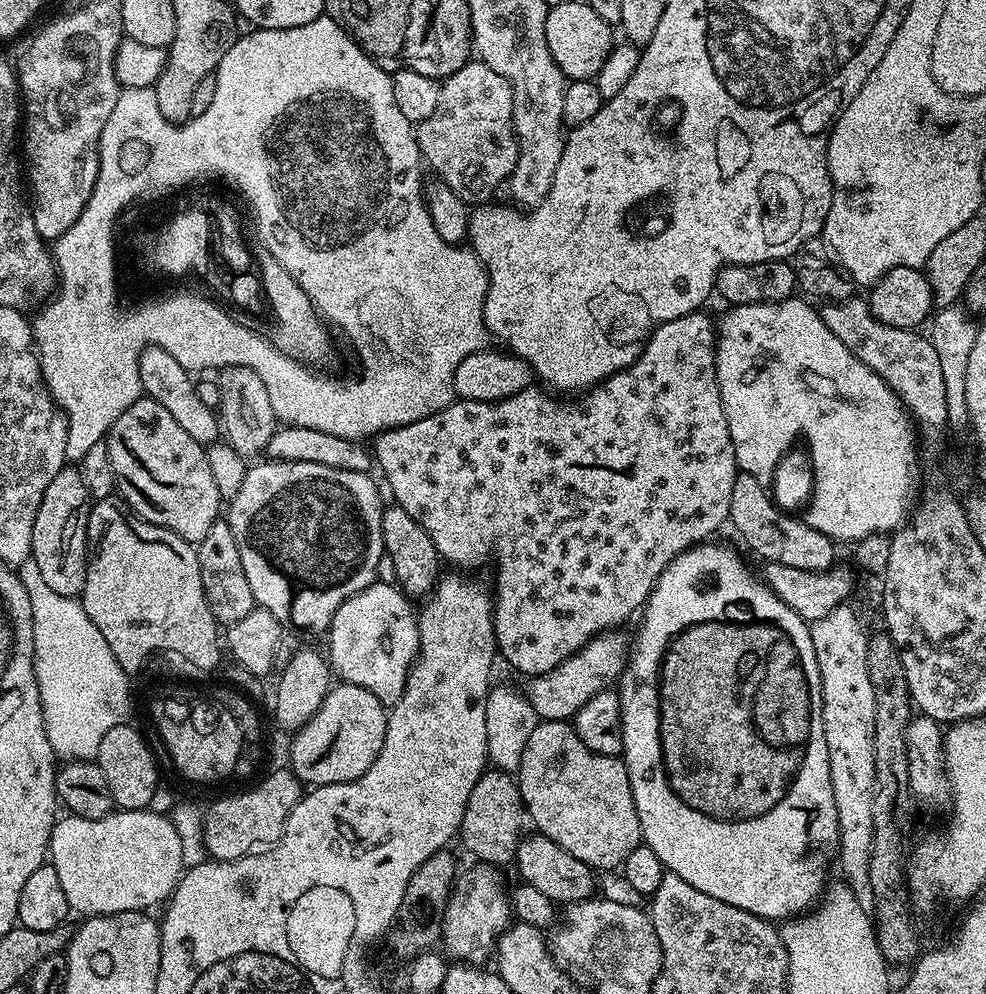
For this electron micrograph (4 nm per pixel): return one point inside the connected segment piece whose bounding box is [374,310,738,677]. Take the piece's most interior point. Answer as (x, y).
(588, 499)

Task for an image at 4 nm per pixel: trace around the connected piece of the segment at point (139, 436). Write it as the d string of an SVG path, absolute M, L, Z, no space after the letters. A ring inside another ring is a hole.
M147 398L136 400L120 415L118 422L114 422L107 434L106 443L110 466L114 466L116 475L116 492L131 506L133 512L154 526L162 526L178 534L190 545L195 546L202 538L206 538L210 526L214 526L222 512L218 485L210 472L205 445L194 442L194 438L190 438L190 434L186 434L186 430L174 422L166 406Z

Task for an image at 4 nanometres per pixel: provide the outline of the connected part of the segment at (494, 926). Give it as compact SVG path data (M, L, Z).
M475 866L469 872L461 871L455 881L452 894L448 898L444 910L444 931L442 933L442 948L449 957L455 958L460 962L467 962L472 966L480 966L485 962L484 959L491 957L494 952L494 945L499 940L504 929L509 927L510 919L513 915L509 893L504 893L504 884L500 881L501 869L496 866Z

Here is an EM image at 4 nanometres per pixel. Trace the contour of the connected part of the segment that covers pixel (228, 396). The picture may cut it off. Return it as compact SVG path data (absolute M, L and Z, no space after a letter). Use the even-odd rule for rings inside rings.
M246 366L221 368L217 371L216 381L219 386L218 414L227 443L244 459L253 459L252 456L267 449L269 440L278 427L269 391L263 385L262 378Z

